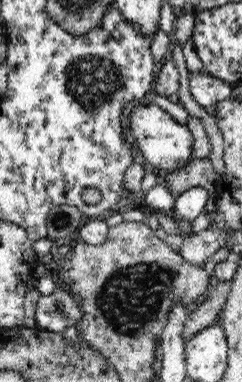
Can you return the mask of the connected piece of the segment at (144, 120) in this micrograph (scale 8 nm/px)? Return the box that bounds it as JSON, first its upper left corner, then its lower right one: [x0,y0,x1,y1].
[129,102,195,176]

